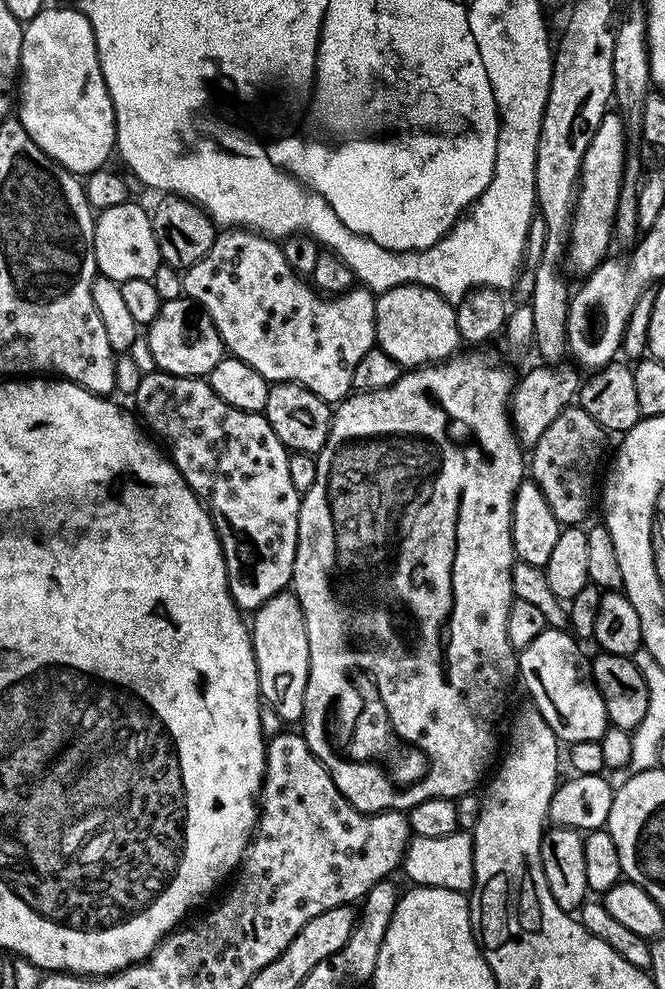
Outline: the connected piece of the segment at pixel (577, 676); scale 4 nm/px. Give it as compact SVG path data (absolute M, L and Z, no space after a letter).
M549 626L530 646L518 652L518 676L522 684L524 680L524 688L532 699L529 701L546 718L556 739L568 746L601 740L610 727L606 702L602 702L602 694L592 677L589 657L580 653L579 646L571 631Z

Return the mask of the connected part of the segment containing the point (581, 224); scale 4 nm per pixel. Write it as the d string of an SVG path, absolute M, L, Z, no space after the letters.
M615 111L605 112L580 167L580 187L576 189L576 208L572 211L572 235L568 241L566 268L584 278L603 260L609 259L608 247L613 247L613 224L618 210L624 164L623 122Z

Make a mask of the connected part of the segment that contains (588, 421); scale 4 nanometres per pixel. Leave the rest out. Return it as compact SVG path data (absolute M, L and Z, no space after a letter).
M569 406L550 422L546 434L538 438L538 442L530 448L530 480L537 484L550 502L550 510L554 510L554 518L562 526L580 526L585 522L588 511L592 508L592 491L597 491L596 467L604 456L603 428L586 414L579 406Z

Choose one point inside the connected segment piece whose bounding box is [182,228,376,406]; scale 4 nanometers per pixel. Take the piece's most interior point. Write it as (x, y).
(267, 316)

